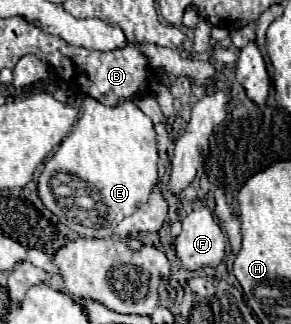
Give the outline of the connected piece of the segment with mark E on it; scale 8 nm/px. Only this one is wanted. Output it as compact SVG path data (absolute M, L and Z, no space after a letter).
M85 97L77 125L39 175L39 197L77 235L111 237L117 223L147 201L157 183L157 157L153 123L133 101L107 107Z

